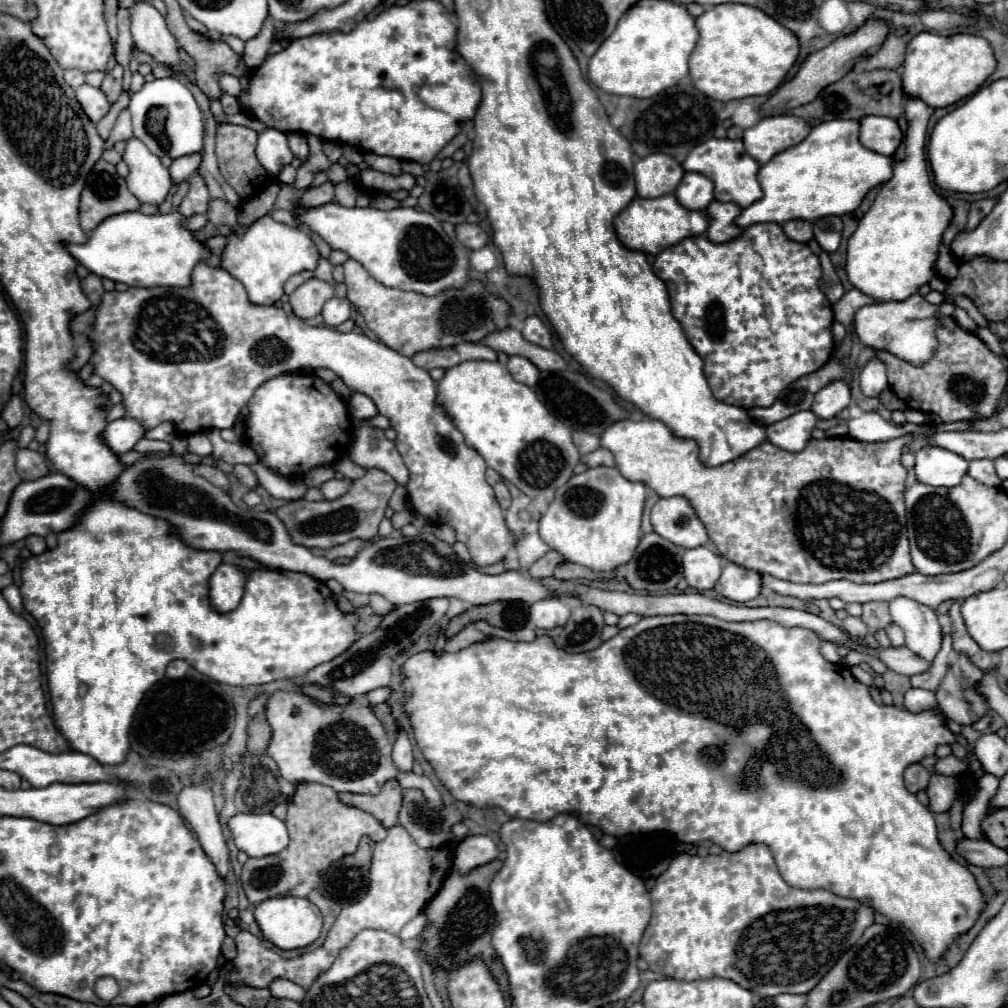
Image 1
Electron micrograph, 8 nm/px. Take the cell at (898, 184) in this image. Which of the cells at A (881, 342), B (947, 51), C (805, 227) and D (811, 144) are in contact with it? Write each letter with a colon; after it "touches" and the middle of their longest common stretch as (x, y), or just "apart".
A: touches (897, 300)
B: touches (921, 100)
C: apart
D: touches (891, 177)

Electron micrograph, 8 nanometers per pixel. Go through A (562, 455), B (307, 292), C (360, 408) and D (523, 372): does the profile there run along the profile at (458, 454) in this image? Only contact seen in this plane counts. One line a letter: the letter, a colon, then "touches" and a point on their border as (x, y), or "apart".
A: touches (458, 428)
B: touches (294, 314)
C: touches (370, 399)
D: apart

